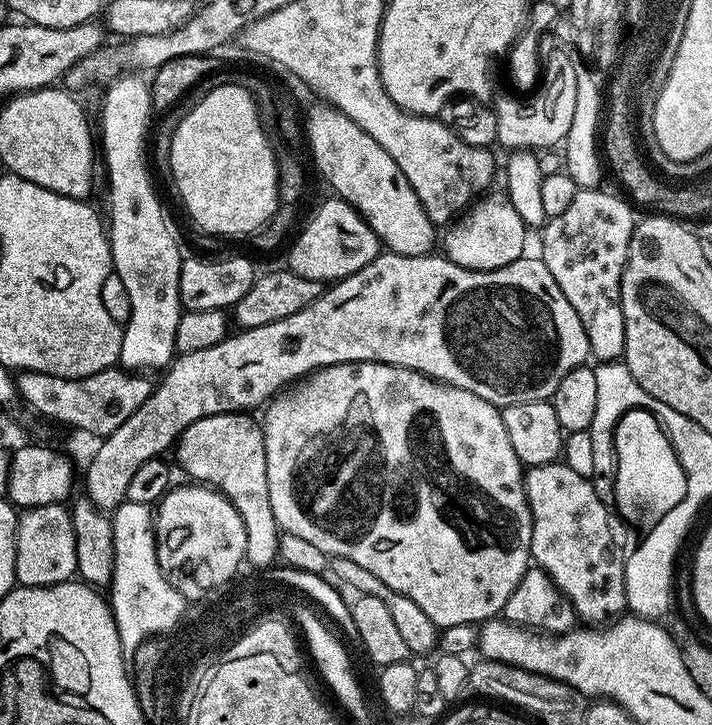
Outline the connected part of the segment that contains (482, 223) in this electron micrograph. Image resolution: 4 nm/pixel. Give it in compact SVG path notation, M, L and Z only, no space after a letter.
M488 194L483 198L477 199L471 207L461 212L451 224L447 225L445 232L448 233L445 236L443 233L443 255L447 256L449 260L453 260L458 266L469 268L470 270L478 270L479 272L489 272L490 270L501 268L510 262L519 260L521 256L525 255L524 232L526 233L526 226L522 222L522 218L518 218L518 210L514 210L514 206L508 200L507 195L492 195Z

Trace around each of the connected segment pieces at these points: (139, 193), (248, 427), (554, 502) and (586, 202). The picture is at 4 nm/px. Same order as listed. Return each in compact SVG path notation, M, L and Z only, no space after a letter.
M121 74L107 85L104 96L104 109L100 112L98 140L102 145L102 164L108 167L108 216L110 227L107 229L108 244L112 248L112 267L114 274L122 278L126 294L130 294L130 318L123 325L122 346L120 347L119 367L125 370L148 370L144 368L167 369L177 355L176 335L180 307L180 261L182 251L176 245L164 208L156 197L152 176L148 173L148 123L154 116L149 85L140 74Z
M228 412L198 419L180 435L174 453L181 468L192 477L189 479L214 487L235 506L246 530L245 561L253 569L263 570L279 557L281 533L270 505L263 427L250 417L247 413Z
M555 462L546 465L538 465L529 467L524 473L524 489L526 490L526 498L530 506L530 514L532 515L532 555L535 567L542 569L550 579L556 583L561 594L571 602L572 608L576 611L577 617L585 625L588 626L604 626L609 622L615 621L628 607L628 599L626 598L626 582L624 581L624 562L626 559L625 549L620 549L620 544L616 541L616 528L612 525L613 513L602 502L602 498L598 498L596 487L592 485L589 477L577 474L574 470L570 470L570 466L563 462Z
M600 186L581 188L574 194L574 202L570 202L570 207L562 210L560 216L547 217L539 233L539 255L546 270L554 274L558 290L566 294L566 302L574 306L574 314L578 314L578 322L582 322L586 330L589 353L597 361L616 362L623 357L626 346L622 274L638 216L632 213L633 205L623 195L615 196L603 190Z

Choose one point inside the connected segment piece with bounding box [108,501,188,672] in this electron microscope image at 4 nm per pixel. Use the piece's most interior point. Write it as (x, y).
(144, 604)

